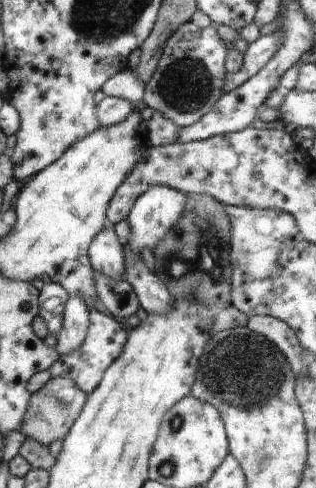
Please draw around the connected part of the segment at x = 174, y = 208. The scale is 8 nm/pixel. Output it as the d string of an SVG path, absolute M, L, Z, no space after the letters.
M153 185L153 187L147 188L147 191L143 191L133 204L127 218L131 227L131 235L127 242L133 247L133 253L141 255L145 249L151 249L153 252L153 249L159 245L159 241L181 219L185 205L187 205L187 194L171 187Z

